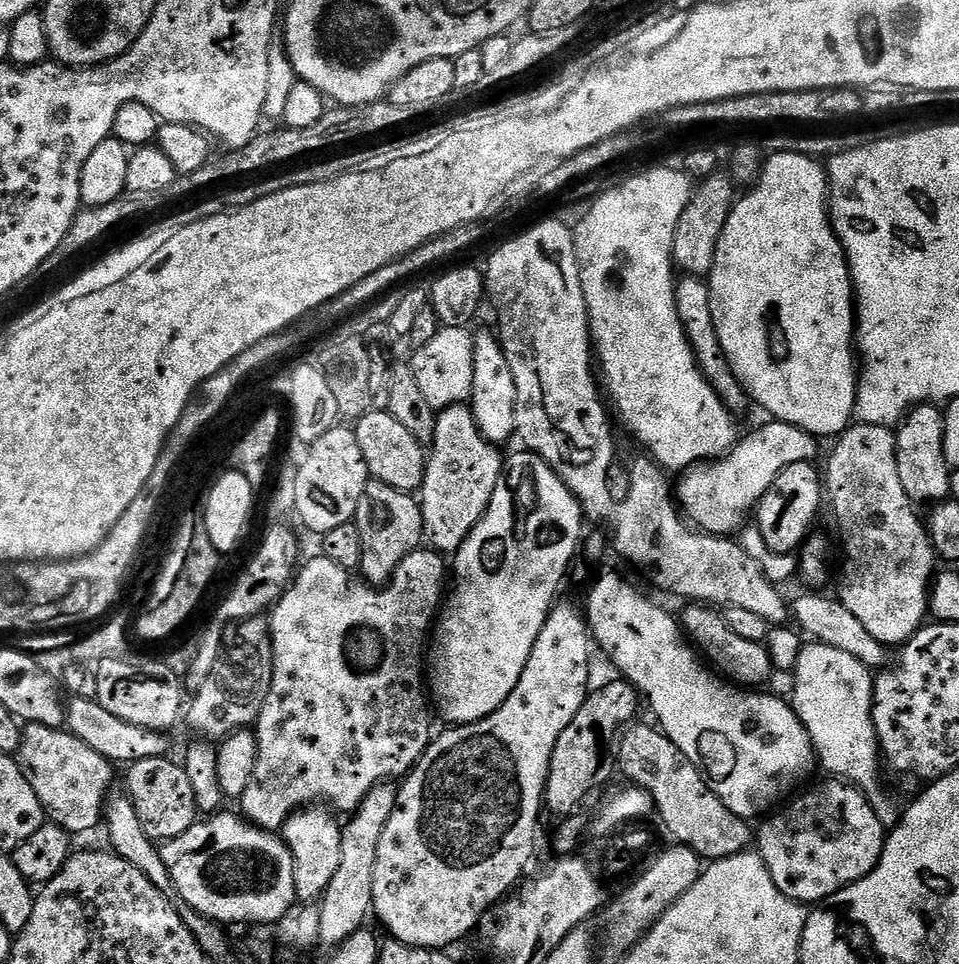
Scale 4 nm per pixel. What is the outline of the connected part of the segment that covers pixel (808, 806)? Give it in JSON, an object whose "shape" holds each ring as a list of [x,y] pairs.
{"shape":[[[836,778],[825,781],[825,784],[802,793],[797,800],[789,799],[789,804],[781,812],[773,811],[754,836],[755,851],[759,852],[762,862],[766,862],[766,870],[770,870],[774,886],[778,886],[786,898],[805,906],[819,905],[838,890],[866,878],[866,874],[874,871],[880,863],[886,839],[886,825],[880,821],[872,809],[871,799],[861,789]]]}

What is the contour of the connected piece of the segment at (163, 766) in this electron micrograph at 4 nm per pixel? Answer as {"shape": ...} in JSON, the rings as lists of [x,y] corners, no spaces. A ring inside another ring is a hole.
{"shape":[[[167,755],[152,758],[142,758],[136,763],[129,763],[127,795],[132,801],[134,810],[138,814],[138,822],[142,822],[142,830],[146,830],[148,837],[154,842],[167,842],[186,834],[198,822],[198,809],[194,798],[194,786],[190,786],[190,778],[186,774],[183,763],[170,760]]]}

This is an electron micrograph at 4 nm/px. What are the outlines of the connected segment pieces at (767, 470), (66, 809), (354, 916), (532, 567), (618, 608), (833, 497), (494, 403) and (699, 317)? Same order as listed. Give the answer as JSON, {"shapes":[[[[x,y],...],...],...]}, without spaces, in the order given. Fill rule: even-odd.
{"shapes":[[[[781,420],[767,423],[754,429],[749,436],[741,435],[724,456],[693,464],[681,475],[684,477],[680,485],[675,485],[674,496],[683,515],[697,529],[713,536],[731,537],[739,533],[745,525],[744,519],[753,515],[758,501],[766,494],[766,490],[770,490],[770,486],[774,486],[774,478],[778,478],[786,466],[817,459],[817,437]]],[[[28,724],[22,732],[18,763],[51,823],[70,834],[101,827],[104,805],[108,803],[112,783],[116,780],[117,769],[112,761],[69,730]]],[[[392,782],[375,784],[349,819],[353,820],[343,825],[342,858],[334,878],[330,878],[330,886],[326,886],[324,895],[318,901],[321,945],[339,946],[358,929],[365,927],[367,920],[364,919],[372,912],[374,858],[378,858],[378,838],[382,838],[382,830],[386,830],[386,822],[390,822],[390,814],[394,814],[397,791],[397,785]]],[[[527,450],[519,451],[505,459],[490,506],[454,553],[456,585],[453,588],[451,585],[447,593],[438,620],[440,633],[431,637],[426,652],[426,684],[435,711],[437,708],[441,718],[449,720],[447,723],[452,726],[485,720],[510,698],[518,678],[522,678],[522,670],[526,670],[526,658],[530,658],[530,650],[534,650],[538,630],[542,630],[553,604],[557,603],[556,591],[576,551],[582,548],[586,517],[580,501],[541,456]]],[[[608,572],[593,582],[592,589],[588,592],[586,621],[591,639],[608,651],[613,666],[620,671],[617,673],[636,687],[647,707],[648,704],[652,707],[657,720],[655,723],[660,731],[670,737],[674,746],[678,746],[678,750],[682,750],[682,754],[686,754],[690,762],[699,767],[712,793],[735,816],[741,816],[747,821],[751,821],[752,816],[763,817],[779,796],[787,797],[787,792],[812,767],[817,767],[812,740],[787,699],[773,696],[764,690],[745,690],[709,670],[686,639],[677,617],[675,620],[666,609],[647,600],[634,585],[627,584],[622,577]]],[[[856,422],[841,432],[833,444],[836,445],[828,456],[828,472],[826,468],[826,500],[832,503],[840,540],[844,543],[844,569],[840,572],[838,598],[846,610],[874,634],[876,641],[896,648],[924,627],[929,615],[930,585],[937,571],[932,541],[928,539],[925,521],[919,520],[912,509],[915,508],[913,500],[902,490],[896,461],[896,433],[892,428]]],[[[476,332],[472,338],[474,350],[474,382],[470,407],[478,430],[491,444],[504,446],[508,439],[516,436],[516,403],[518,390],[514,387],[514,374],[510,362],[506,362],[504,347],[500,345],[499,335]]],[[[681,275],[679,279],[676,284],[676,309],[678,318],[682,322],[682,330],[696,355],[696,365],[702,370],[708,385],[728,407],[728,411],[739,414],[744,407],[749,407],[750,401],[738,378],[734,378],[734,370],[730,370],[730,362],[726,362],[726,354],[722,354],[722,342],[718,342],[718,330],[714,330],[714,314],[710,314],[708,281],[699,276],[690,275]]]]}

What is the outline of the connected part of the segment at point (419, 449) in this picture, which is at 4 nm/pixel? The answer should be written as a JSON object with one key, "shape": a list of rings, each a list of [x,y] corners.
{"shape":[[[387,410],[383,412],[375,412],[374,414],[366,414],[361,420],[355,421],[354,431],[358,438],[358,446],[362,446],[362,458],[368,467],[368,475],[372,480],[381,480],[386,486],[394,486],[399,492],[406,492],[409,494],[415,493],[421,482],[424,481],[424,466],[426,463],[426,448],[425,445],[418,442],[418,438],[414,438],[414,434],[410,434],[410,430],[406,430],[406,426],[401,426],[398,421]]]}

